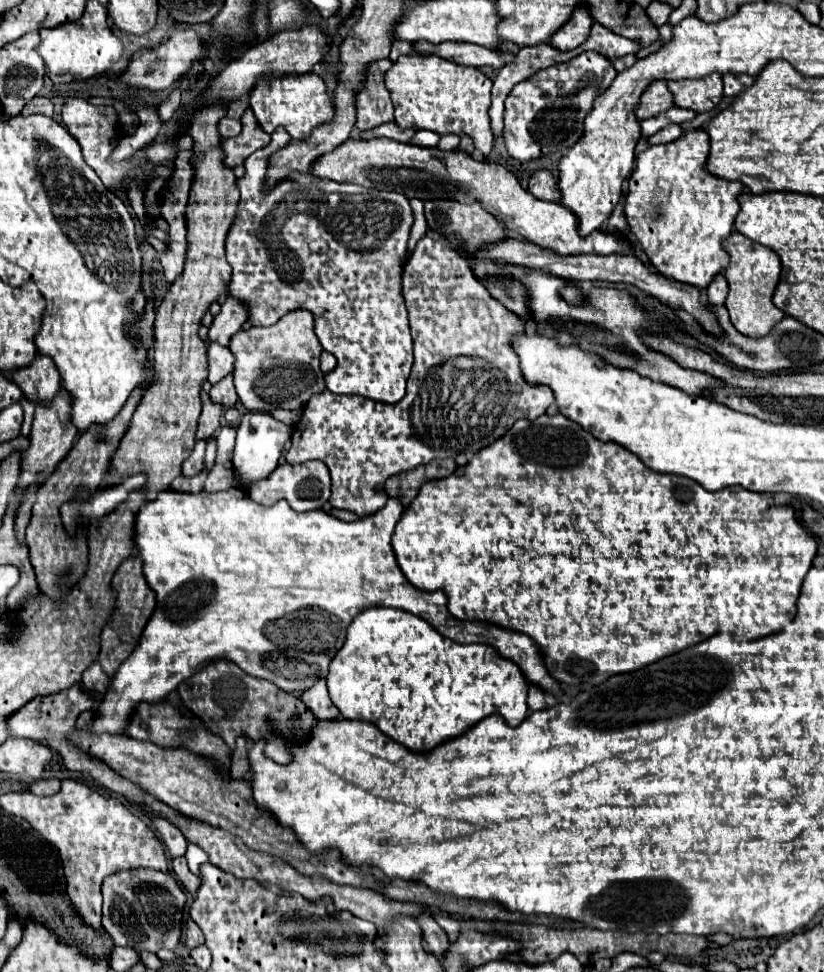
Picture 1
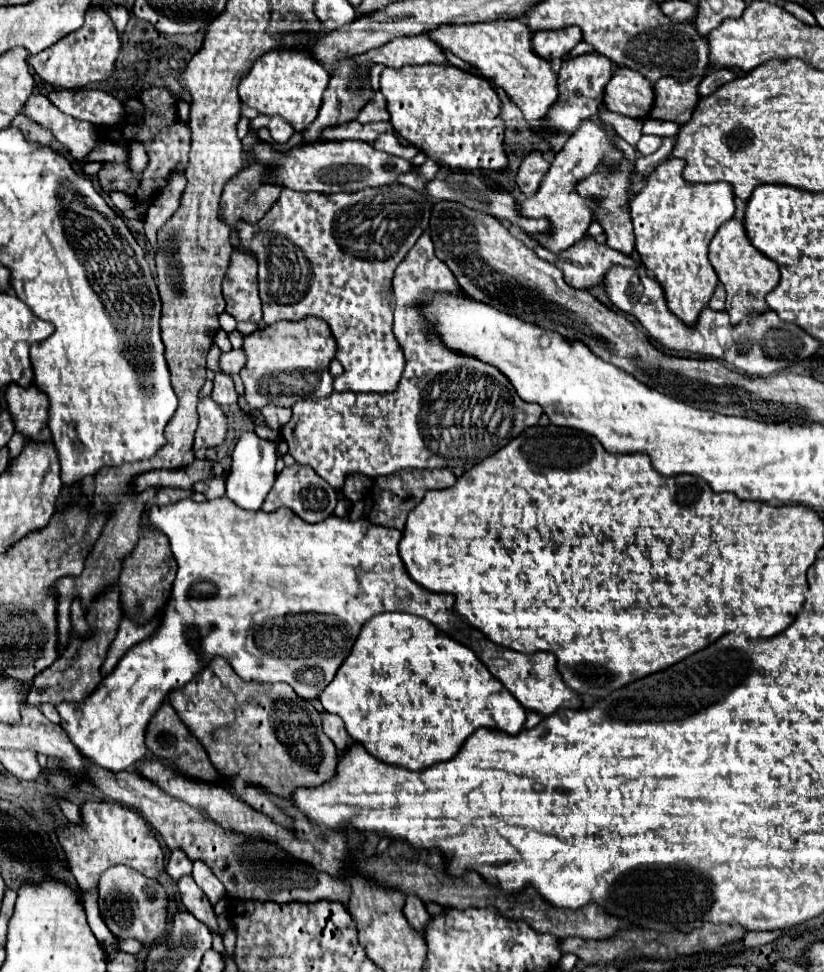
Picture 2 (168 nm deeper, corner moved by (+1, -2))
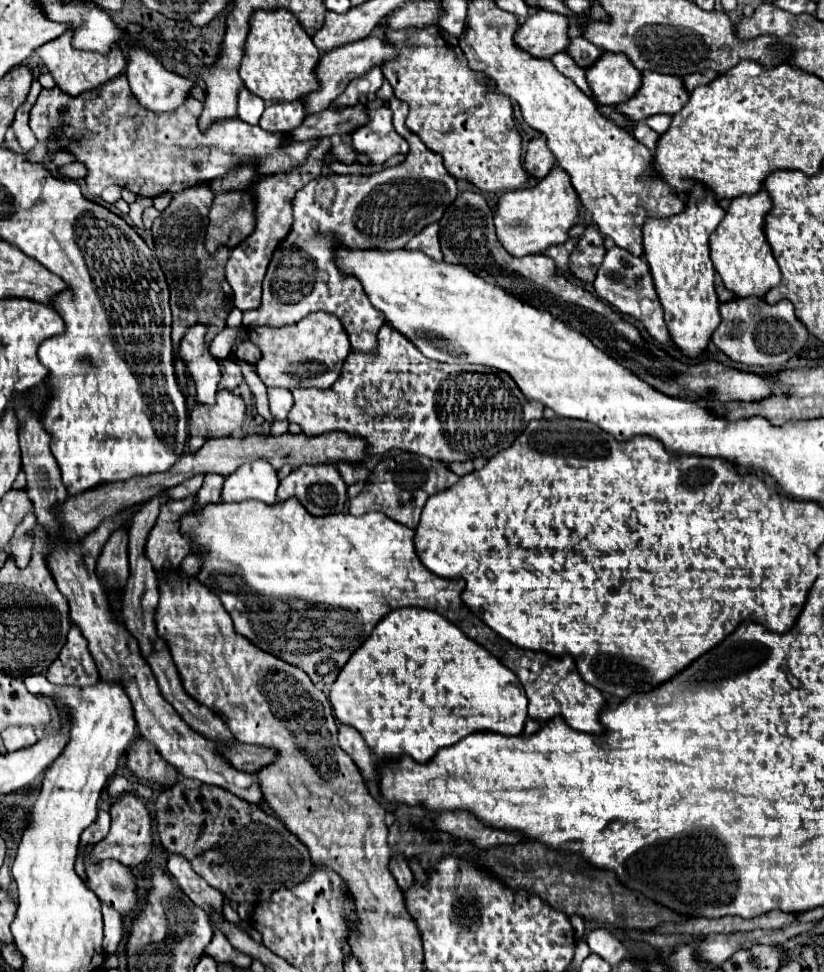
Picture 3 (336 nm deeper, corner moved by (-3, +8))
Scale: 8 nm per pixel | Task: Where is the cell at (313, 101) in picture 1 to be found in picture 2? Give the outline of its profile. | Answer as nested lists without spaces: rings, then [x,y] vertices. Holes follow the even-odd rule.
[[[270,50],[254,60],[248,74],[238,84],[240,100],[258,110],[260,114],[278,114],[288,120],[296,132],[310,126],[310,122],[318,116],[322,94],[328,88],[330,74],[326,68],[316,62],[306,50]]]

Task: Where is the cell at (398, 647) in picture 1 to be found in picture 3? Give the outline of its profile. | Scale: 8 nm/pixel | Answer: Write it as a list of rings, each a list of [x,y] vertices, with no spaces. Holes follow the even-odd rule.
[[[416,606],[392,610],[374,626],[370,638],[340,670],[328,698],[340,722],[354,726],[378,758],[408,754],[418,762],[428,762],[440,748],[454,746],[478,730],[518,736],[528,718],[528,698],[518,676],[438,612]]]

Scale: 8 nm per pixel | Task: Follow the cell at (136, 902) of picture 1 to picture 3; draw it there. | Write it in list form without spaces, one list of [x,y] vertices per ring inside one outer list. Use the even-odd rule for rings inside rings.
[[[86,860],[88,886],[100,898],[100,902],[118,910],[122,916],[130,914],[138,902],[136,876],[118,860],[90,862]]]

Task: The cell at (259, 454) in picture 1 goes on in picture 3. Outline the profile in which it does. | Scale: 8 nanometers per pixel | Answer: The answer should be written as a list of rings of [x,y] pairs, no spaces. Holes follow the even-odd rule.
[[[248,462],[242,464],[234,474],[226,476],[222,500],[242,502],[252,498],[266,504],[274,504],[276,488],[278,488],[278,476],[268,462]]]

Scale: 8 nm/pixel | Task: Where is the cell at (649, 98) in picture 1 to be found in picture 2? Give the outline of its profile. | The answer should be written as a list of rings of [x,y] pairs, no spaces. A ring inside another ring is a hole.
[[[630,68],[612,70],[612,78],[604,88],[602,100],[610,112],[644,120],[652,110],[652,102],[654,88],[640,72],[634,72]]]

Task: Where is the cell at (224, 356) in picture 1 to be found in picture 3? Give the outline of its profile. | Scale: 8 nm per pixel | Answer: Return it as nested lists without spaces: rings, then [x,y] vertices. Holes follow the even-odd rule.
[[[244,340],[244,342],[240,342],[240,344],[236,346],[236,356],[238,356],[240,360],[246,360],[246,362],[254,364],[254,362],[258,362],[258,358],[260,358],[262,354],[260,354],[258,346],[254,346],[250,340]]]

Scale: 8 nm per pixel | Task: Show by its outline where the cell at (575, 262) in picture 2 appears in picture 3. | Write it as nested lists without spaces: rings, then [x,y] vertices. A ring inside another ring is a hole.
[[[570,238],[570,240],[564,242],[564,244],[558,244],[558,246],[550,246],[550,248],[546,248],[544,254],[546,254],[546,256],[552,256],[554,262],[556,262],[556,266],[558,266],[560,270],[568,272],[568,270],[570,270],[570,268],[568,268],[568,264],[570,264],[570,254],[574,252],[576,244],[578,244],[578,238]]]

